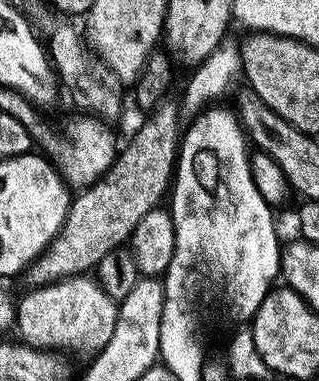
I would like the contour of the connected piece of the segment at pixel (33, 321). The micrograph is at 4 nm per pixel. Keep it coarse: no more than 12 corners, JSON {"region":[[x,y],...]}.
{"region":[[85,274],[27,290],[21,342],[103,351],[119,304]]}

